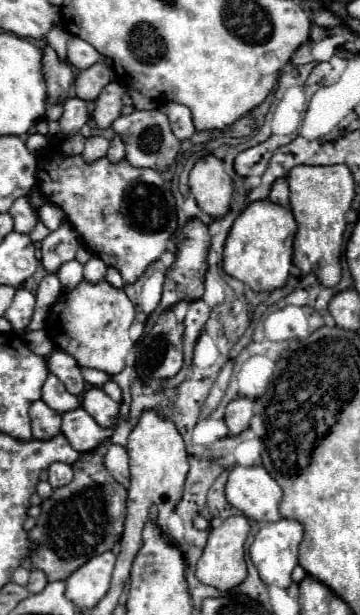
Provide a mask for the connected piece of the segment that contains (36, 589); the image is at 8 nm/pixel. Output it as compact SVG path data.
M34 569L34 571L30 573L30 581L28 581L26 589L28 589L30 593L40 593L40 591L44 589L44 585L46 585L46 583L48 583L48 581L46 581L46 575L44 575L42 571Z

